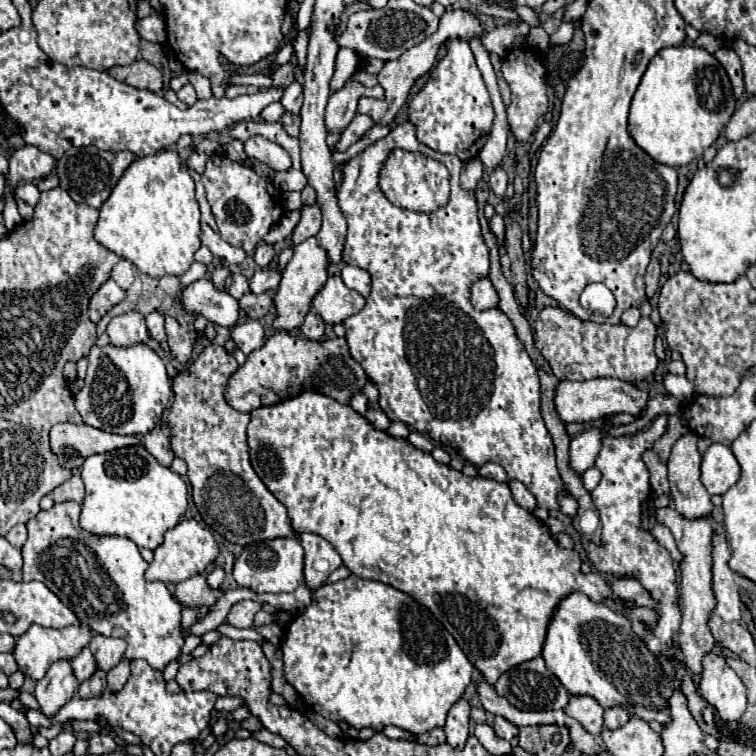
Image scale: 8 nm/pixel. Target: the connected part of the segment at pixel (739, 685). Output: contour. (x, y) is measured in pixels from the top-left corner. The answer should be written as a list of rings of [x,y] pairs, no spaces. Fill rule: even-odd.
[[[711,652],[707,654],[707,658],[703,658],[703,676],[699,686],[703,700],[717,708],[721,720],[725,722],[741,720],[747,708],[745,684],[723,662],[721,654]]]

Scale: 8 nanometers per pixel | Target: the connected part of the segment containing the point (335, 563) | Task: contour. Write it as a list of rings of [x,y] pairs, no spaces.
[[[301,534],[299,538],[305,550],[305,584],[311,590],[317,590],[323,586],[325,578],[343,562],[333,546],[319,534]]]

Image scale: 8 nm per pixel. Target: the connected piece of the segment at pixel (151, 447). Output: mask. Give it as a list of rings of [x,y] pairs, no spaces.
[[[159,424],[155,430],[151,430],[151,434],[145,436],[145,448],[151,456],[155,456],[155,460],[163,466],[171,466],[175,454],[171,452],[171,444],[169,444],[169,430],[165,424]]]

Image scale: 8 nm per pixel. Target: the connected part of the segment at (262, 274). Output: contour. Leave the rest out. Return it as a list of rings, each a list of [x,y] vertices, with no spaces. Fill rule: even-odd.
[[[275,266],[261,268],[251,276],[251,292],[261,294],[269,288],[275,290],[279,286],[279,280],[281,280],[281,274],[279,274],[279,270],[275,270]]]

